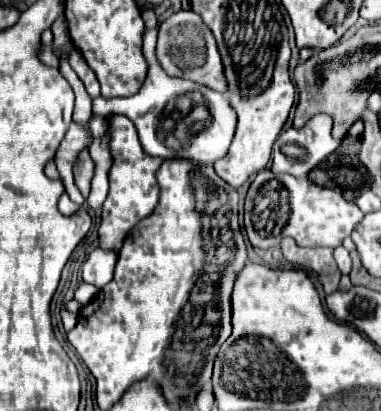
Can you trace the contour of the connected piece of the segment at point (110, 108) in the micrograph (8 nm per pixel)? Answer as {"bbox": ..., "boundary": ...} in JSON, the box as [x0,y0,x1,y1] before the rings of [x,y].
{"bbox":[92,29,236,163],"boundary":[[[150,29],[143,35],[142,51],[148,61],[148,77],[142,89],[136,95],[124,99],[98,97],[92,103],[92,111],[102,117],[118,113],[132,119],[138,129],[142,149],[152,157],[214,163],[226,155],[232,143],[236,129],[234,109],[230,107],[226,95],[212,91],[202,83],[166,75],[162,67],[156,61],[152,61],[156,49],[156,33],[156,29]]]}

